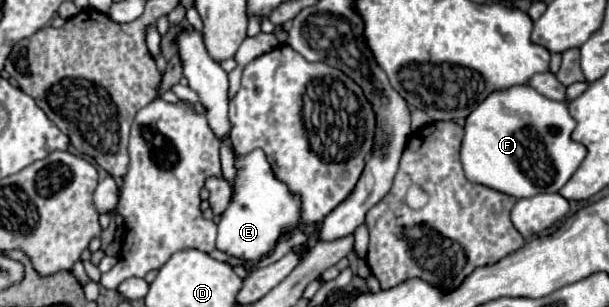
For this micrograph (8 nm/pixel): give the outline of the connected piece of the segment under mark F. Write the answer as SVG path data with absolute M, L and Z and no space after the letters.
M516 85L504 91L494 91L468 115L464 123L460 159L466 179L496 189L500 193L512 195L516 199L534 197L540 193L556 193L572 177L572 173L586 157L586 147L570 139L574 127L576 119L568 113L566 103L548 99L528 85Z

